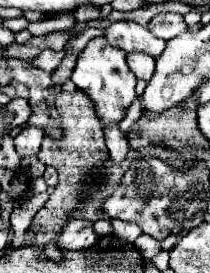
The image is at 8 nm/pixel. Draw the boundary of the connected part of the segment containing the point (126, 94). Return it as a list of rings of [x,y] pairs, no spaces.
[[[106,37],[90,39],[82,55],[78,55],[78,63],[72,73],[72,83],[90,97],[90,101],[94,103],[96,115],[102,121],[102,127],[118,125],[124,119],[130,103],[136,99],[136,93],[134,93],[136,75],[126,65],[126,53],[110,45]]]

